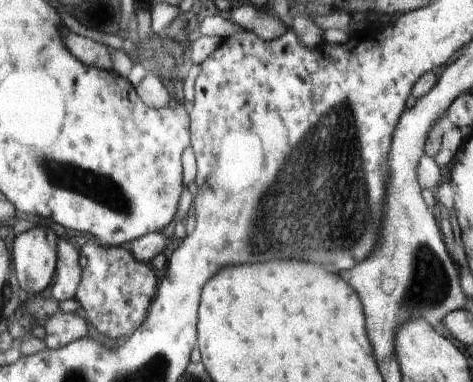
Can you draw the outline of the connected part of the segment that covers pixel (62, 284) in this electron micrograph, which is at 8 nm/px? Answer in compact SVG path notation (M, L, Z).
M63 238L58 244L57 281L53 286L52 296L59 301L77 299L80 285L83 282L85 268L82 268L82 253Z

